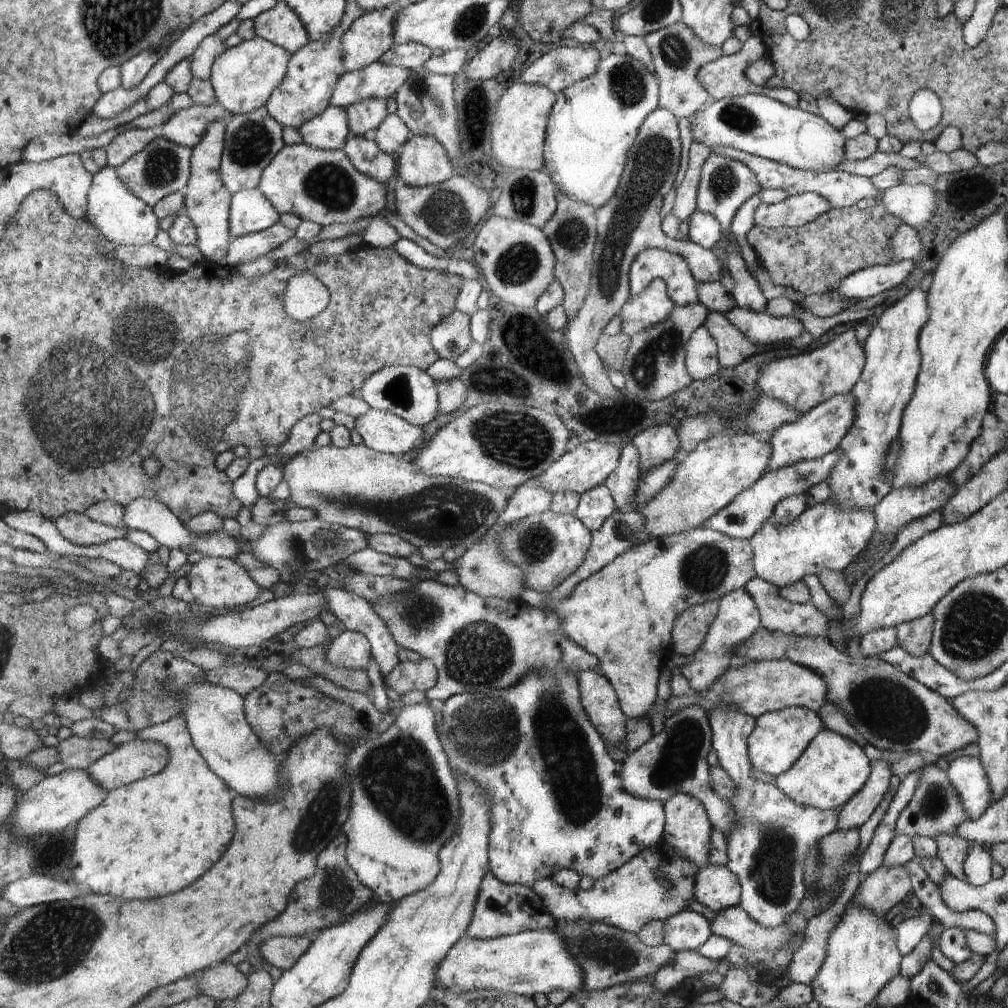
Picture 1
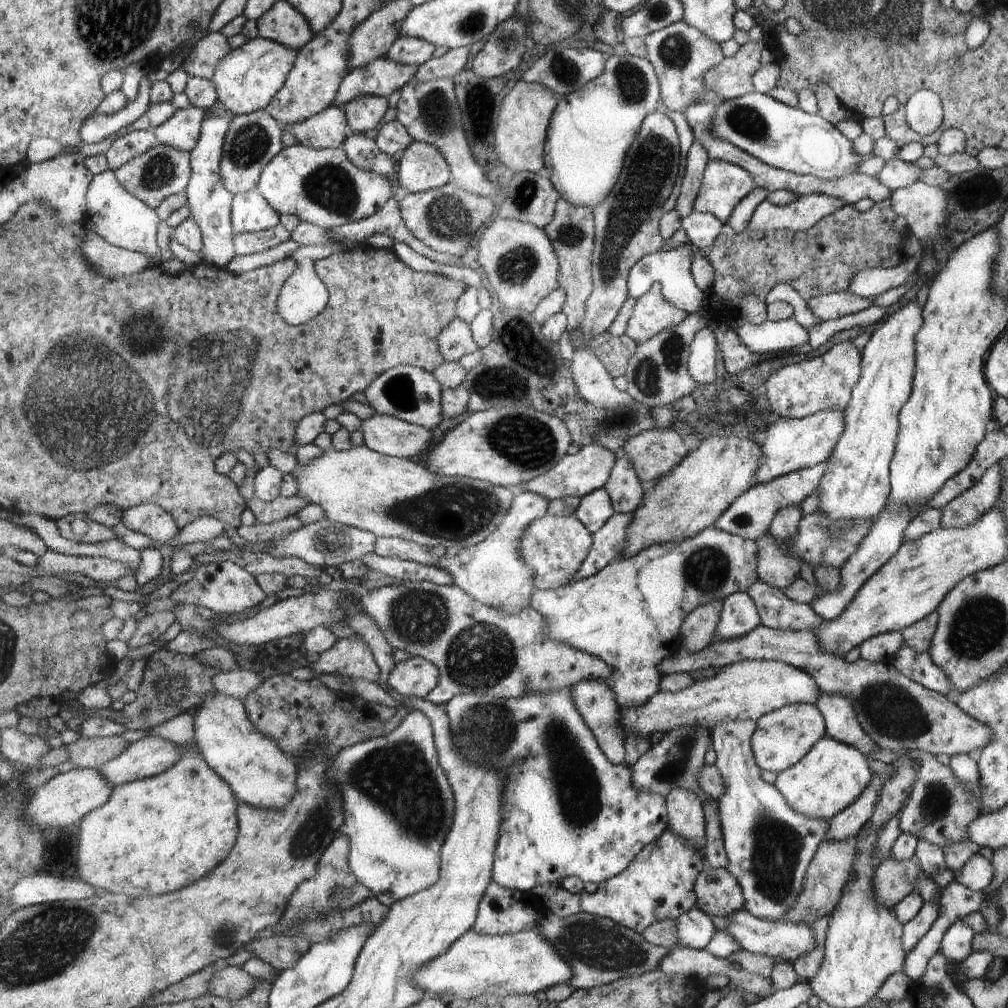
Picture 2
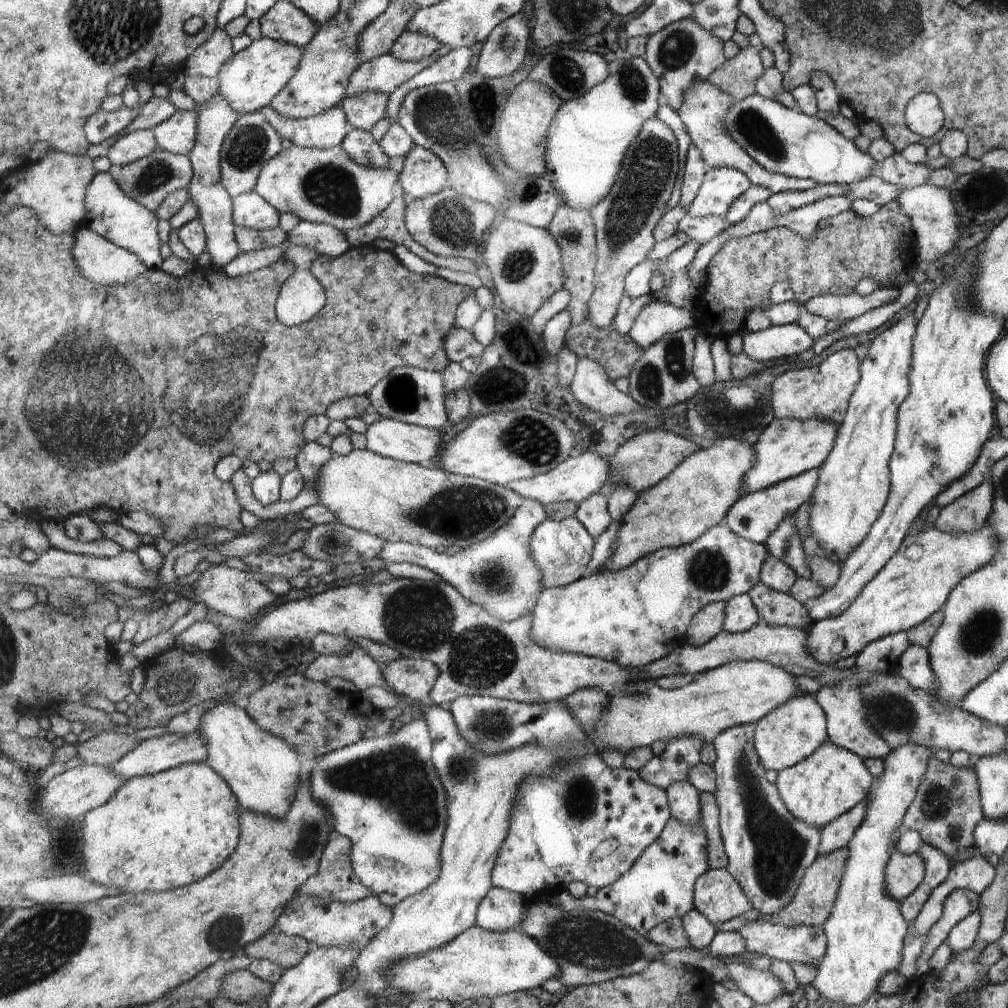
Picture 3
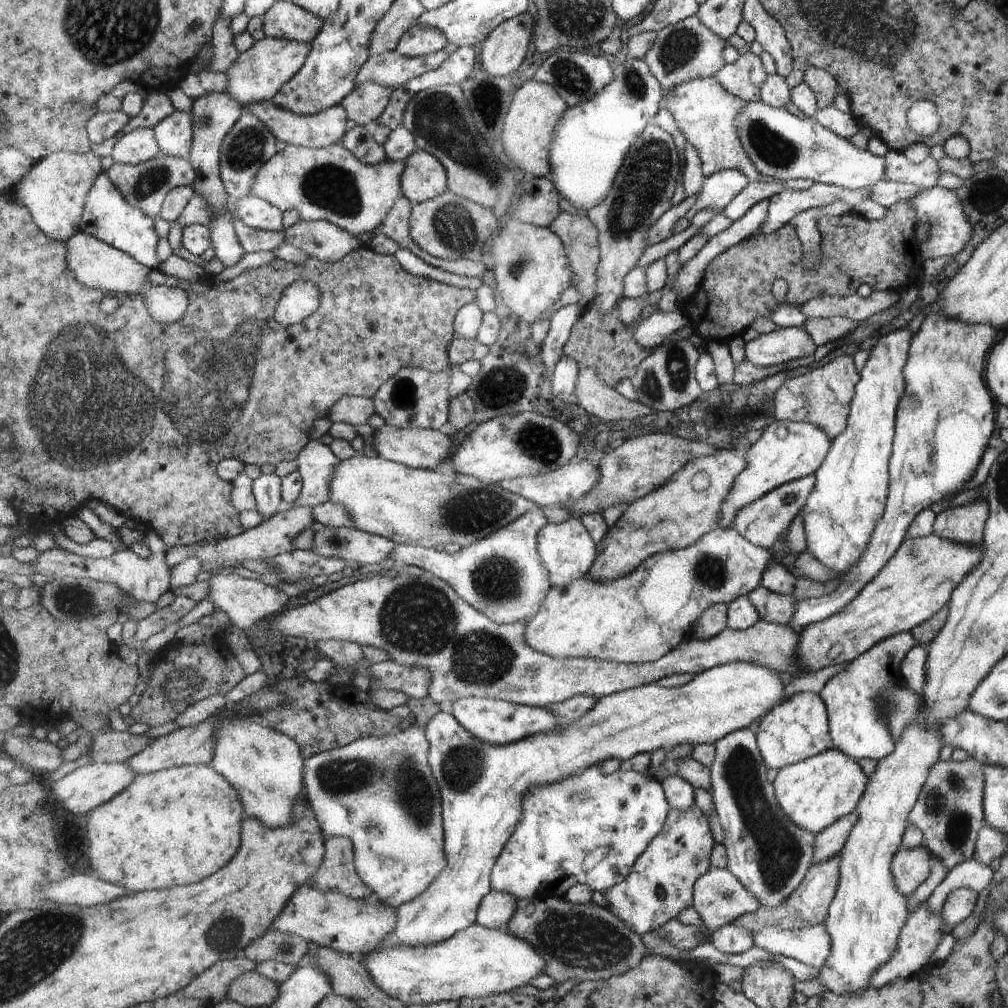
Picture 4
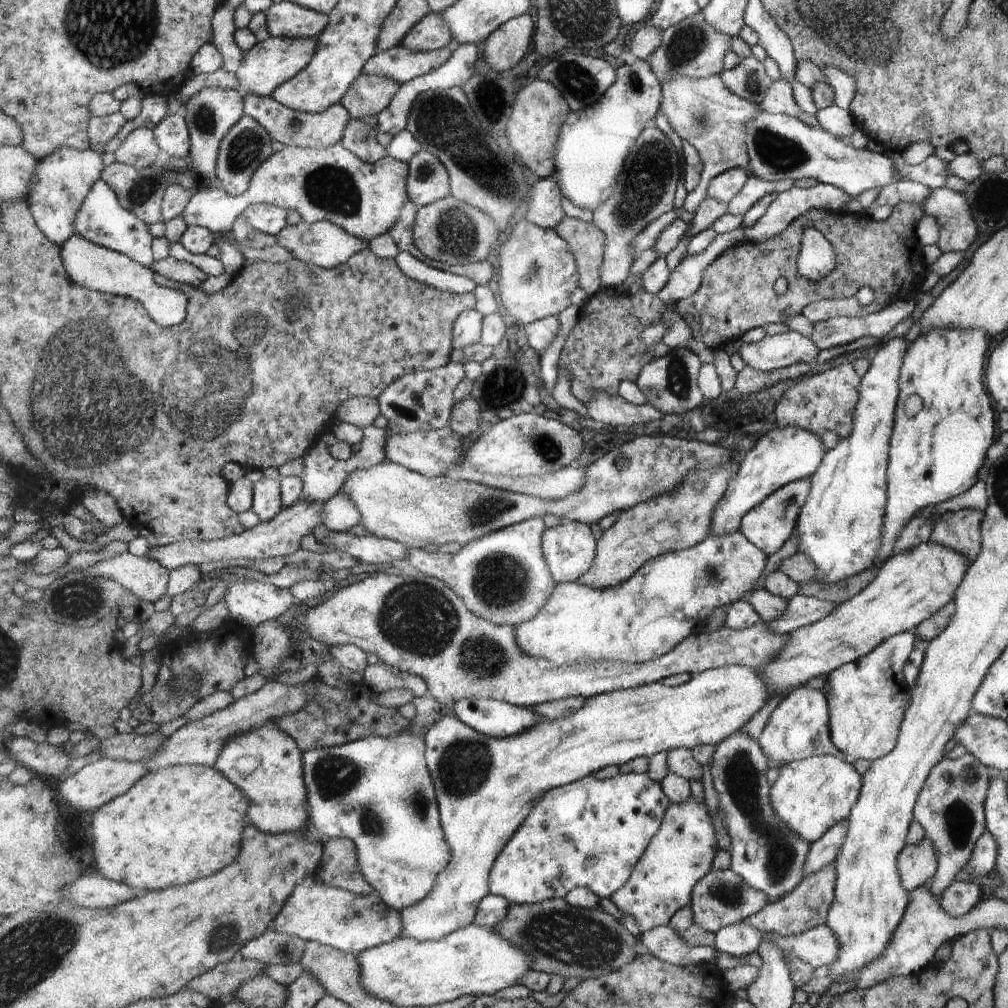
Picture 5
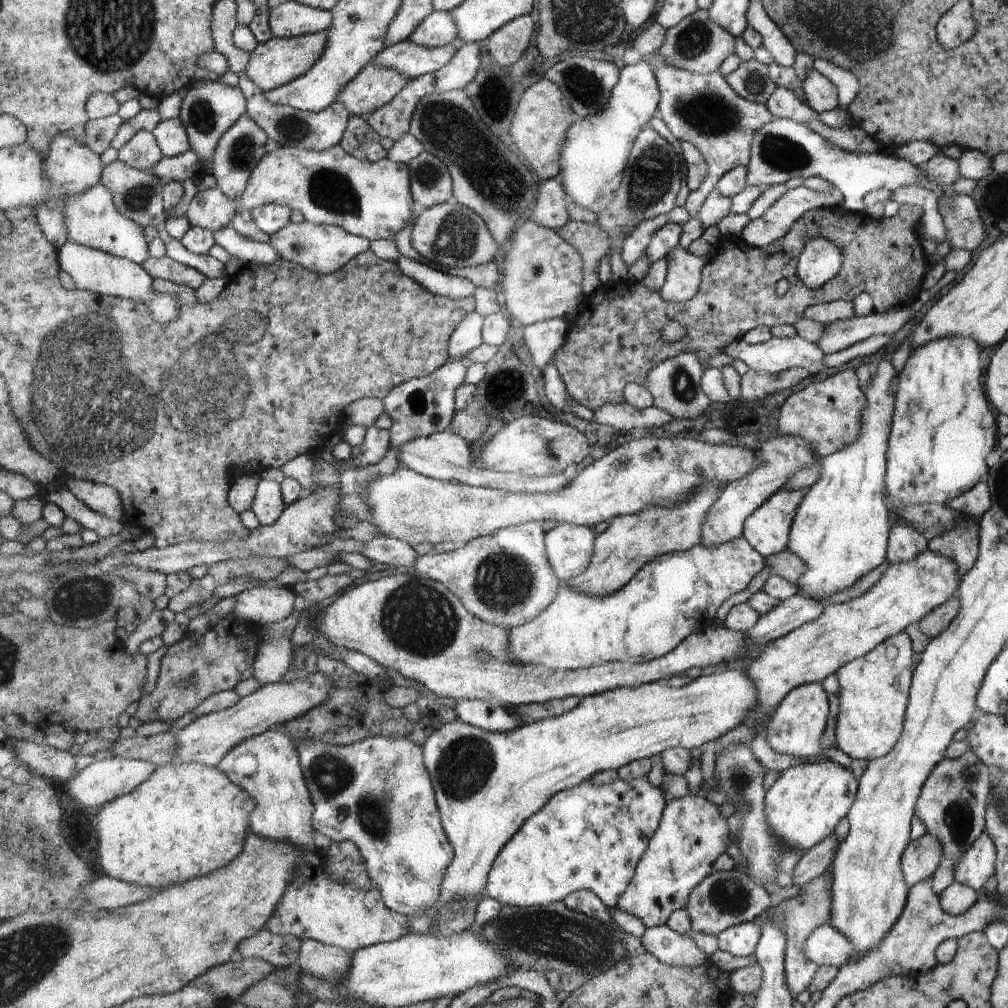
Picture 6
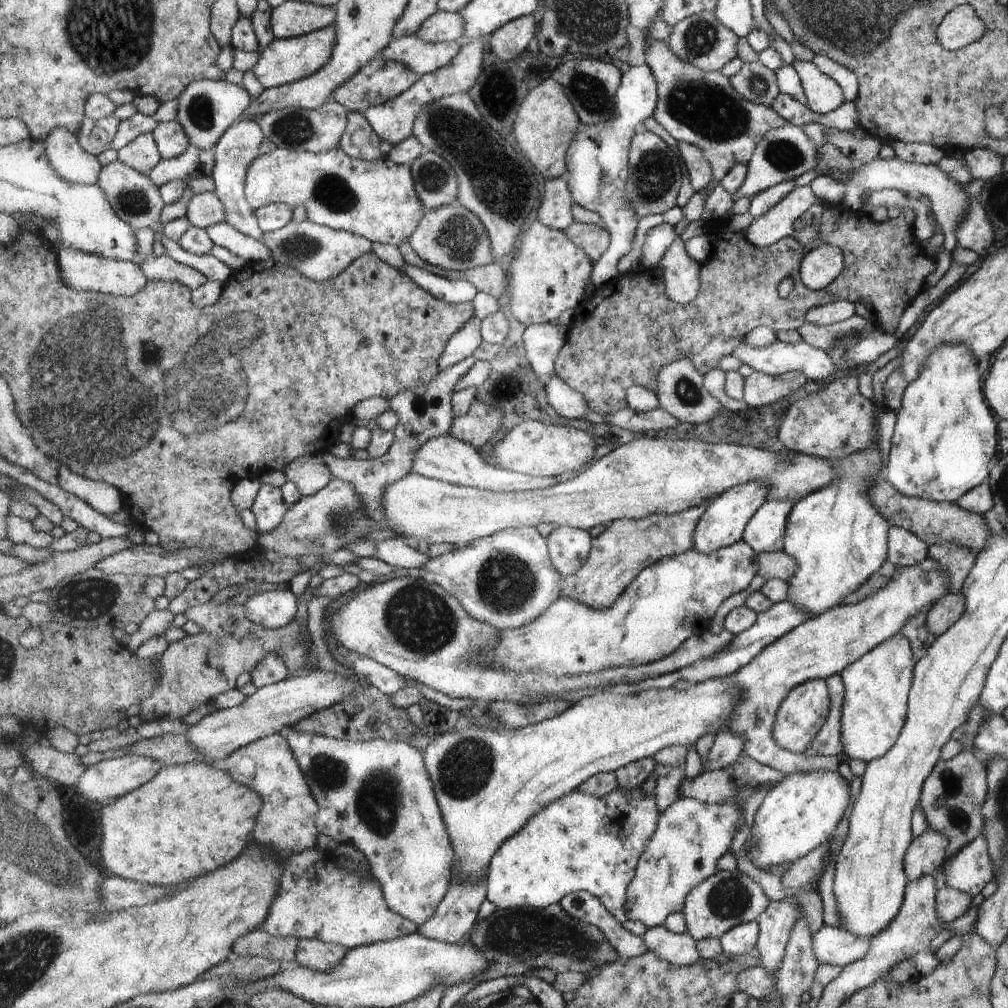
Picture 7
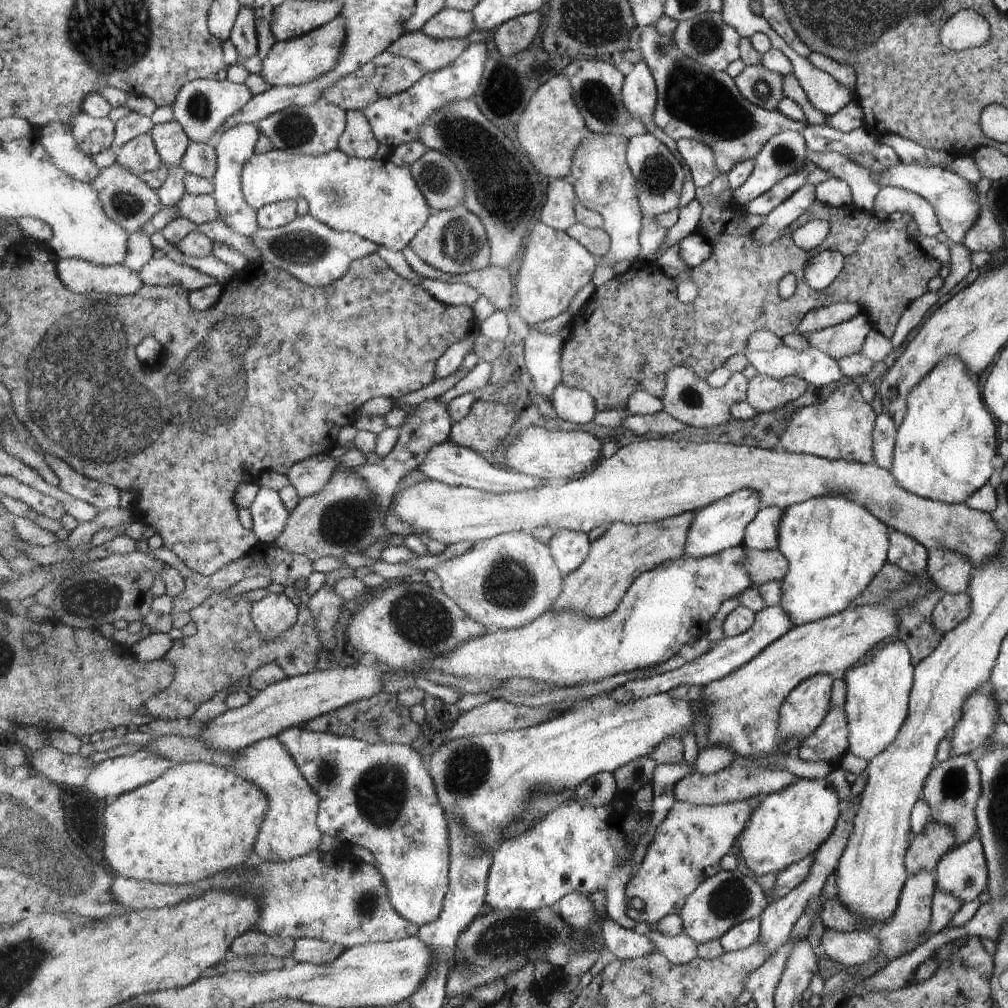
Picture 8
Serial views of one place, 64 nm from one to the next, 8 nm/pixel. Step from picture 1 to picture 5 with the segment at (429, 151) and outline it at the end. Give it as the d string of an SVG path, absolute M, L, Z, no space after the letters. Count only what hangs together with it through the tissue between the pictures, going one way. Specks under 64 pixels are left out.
M425 149L409 162L407 194L418 207L429 206L451 196L451 180L447 167Z

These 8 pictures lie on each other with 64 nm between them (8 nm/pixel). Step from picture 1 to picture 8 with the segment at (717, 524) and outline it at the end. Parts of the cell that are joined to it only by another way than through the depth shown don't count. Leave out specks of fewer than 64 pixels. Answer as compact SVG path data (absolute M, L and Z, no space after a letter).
M770 506L761 508L754 520L747 525L742 545L753 550L767 551L777 548L777 524L781 518L781 508Z

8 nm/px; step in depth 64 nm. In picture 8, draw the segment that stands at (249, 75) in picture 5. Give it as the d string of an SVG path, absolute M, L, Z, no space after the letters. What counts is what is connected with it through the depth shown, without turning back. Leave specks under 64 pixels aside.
M339 14L337 18L333 18L331 22L327 22L325 26L321 26L313 32L290 41L276 42L269 52L267 60L264 60L261 76L271 87L309 84L337 68L337 62L343 54L345 38L347 38L347 24L345 24L345 16Z

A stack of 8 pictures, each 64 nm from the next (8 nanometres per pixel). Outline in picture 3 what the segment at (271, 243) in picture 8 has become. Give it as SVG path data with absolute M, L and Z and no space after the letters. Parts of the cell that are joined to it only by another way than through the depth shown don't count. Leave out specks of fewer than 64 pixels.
M302 220L295 230L288 233L288 238L292 244L314 248L321 256L333 258L347 254L351 248L343 231L329 224Z

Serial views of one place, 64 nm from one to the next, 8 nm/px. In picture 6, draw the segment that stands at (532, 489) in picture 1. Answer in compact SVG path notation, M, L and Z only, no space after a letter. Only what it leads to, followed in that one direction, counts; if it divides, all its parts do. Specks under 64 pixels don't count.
M542 522L507 527L447 553L421 555L414 571L445 584L477 618L508 630L543 614L563 584L551 566Z

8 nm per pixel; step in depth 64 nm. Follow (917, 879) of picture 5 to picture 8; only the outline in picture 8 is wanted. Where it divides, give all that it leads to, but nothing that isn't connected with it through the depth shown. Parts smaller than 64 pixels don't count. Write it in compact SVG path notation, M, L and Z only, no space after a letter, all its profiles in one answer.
M929 819L919 834L912 835L903 857L907 874L917 874L919 870L933 873L939 858L955 844L949 826L937 824Z

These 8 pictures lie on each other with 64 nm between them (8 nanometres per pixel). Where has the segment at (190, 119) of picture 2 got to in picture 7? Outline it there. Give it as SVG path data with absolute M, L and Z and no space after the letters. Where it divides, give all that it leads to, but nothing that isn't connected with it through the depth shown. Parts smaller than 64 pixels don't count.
M179 121L162 122L152 132L163 159L174 159L183 156L190 145L190 138Z

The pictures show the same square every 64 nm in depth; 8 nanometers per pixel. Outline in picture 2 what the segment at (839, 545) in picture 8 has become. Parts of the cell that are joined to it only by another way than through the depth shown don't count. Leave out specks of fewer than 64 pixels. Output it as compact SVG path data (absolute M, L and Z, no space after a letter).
M917 302L889 311L872 332L869 342L861 350L860 376L850 392L850 399L843 411L843 432L825 461L825 472L817 485L817 512L825 514L833 522L837 520L873 520L883 510L889 496L890 482L888 464L893 456L899 423L897 413L907 402L911 392L911 380L915 370L915 342L913 336L919 330L923 318Z

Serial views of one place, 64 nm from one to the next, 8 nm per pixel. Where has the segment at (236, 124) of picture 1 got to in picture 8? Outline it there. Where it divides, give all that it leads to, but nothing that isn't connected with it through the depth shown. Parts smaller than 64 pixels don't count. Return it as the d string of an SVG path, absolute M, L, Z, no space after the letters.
M241 124L231 130L225 130L215 140L215 152L218 156L218 167L214 178L213 198L217 200L218 217L235 232L243 236L255 236L261 229L258 221L258 210L251 208L251 204L245 200L241 184L241 174L249 158L255 154L255 146L261 138L262 130L258 125Z

